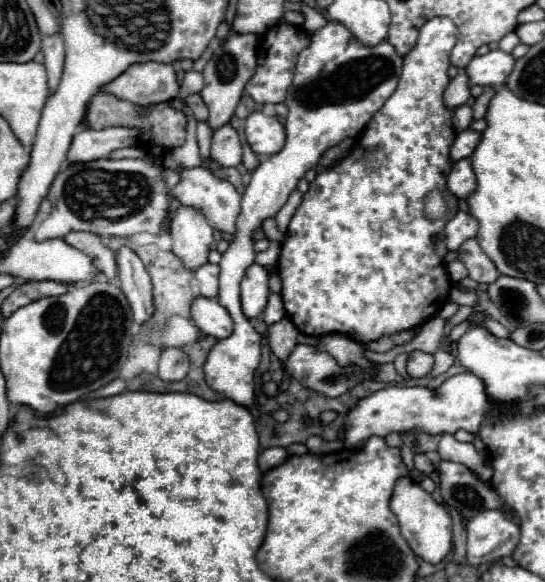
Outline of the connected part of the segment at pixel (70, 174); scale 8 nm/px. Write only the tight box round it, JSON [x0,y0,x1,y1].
[36,160,170,240]

